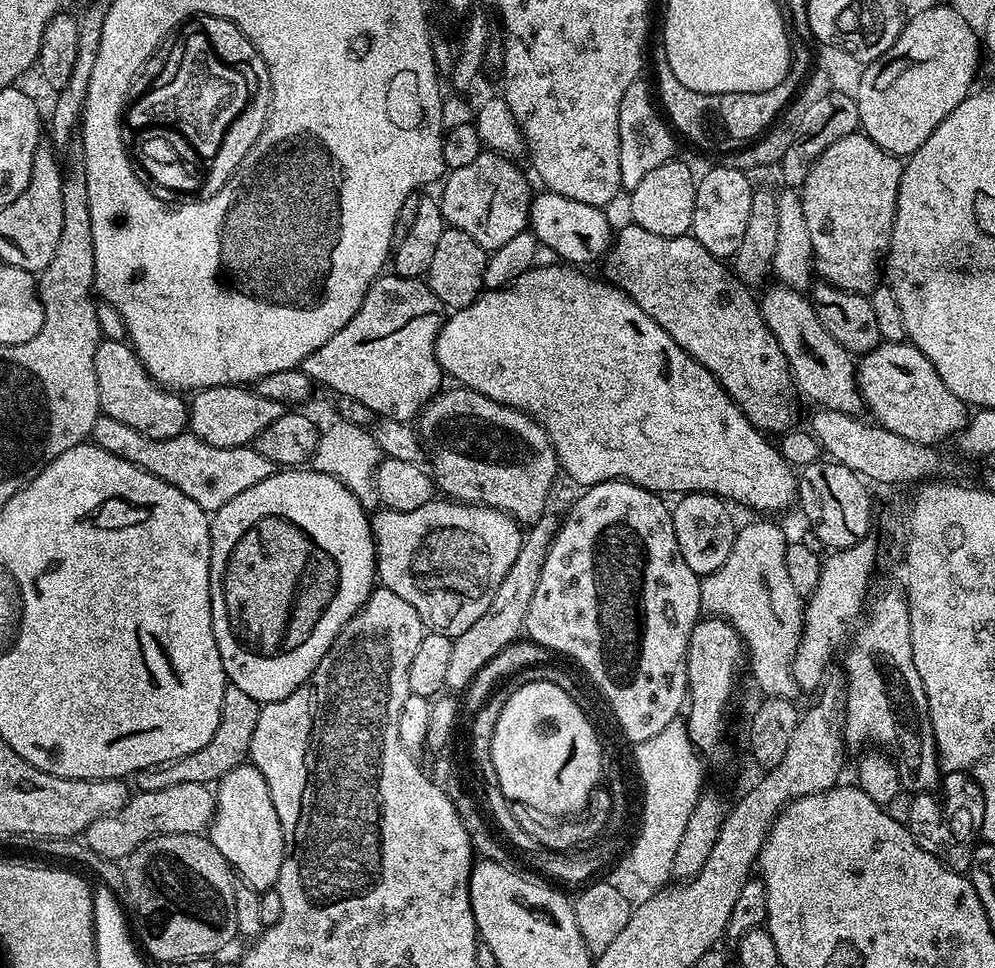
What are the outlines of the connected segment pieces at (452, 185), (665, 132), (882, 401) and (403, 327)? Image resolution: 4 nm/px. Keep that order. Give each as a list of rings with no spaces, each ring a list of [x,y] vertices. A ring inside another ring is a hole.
[[[482,150],[470,166],[449,171],[442,180],[444,189],[438,193],[445,225],[470,234],[470,238],[487,253],[510,242],[514,234],[525,231],[530,224],[528,211],[532,209],[534,189],[516,164],[519,163],[507,156]]]
[[[641,78],[641,79],[635,80],[634,82],[630,82],[630,87],[628,87],[626,89],[626,94],[622,94],[622,106],[618,110],[618,134],[620,135],[620,169],[622,170],[622,182],[620,183],[620,186],[621,186],[621,189],[624,189],[624,190],[630,190],[634,186],[638,186],[638,182],[642,182],[642,178],[646,178],[646,174],[650,174],[650,170],[654,170],[657,166],[662,166],[663,164],[665,164],[667,162],[667,160],[673,159],[673,156],[675,153],[672,151],[674,151],[676,148],[677,137],[674,135],[673,129],[671,127],[669,127],[669,125],[666,123],[665,117],[662,115],[661,109],[658,107],[657,101],[654,99],[653,89],[650,87],[650,84],[649,84],[650,89],[648,89],[648,84],[647,84],[646,80],[647,79]]]
[[[881,342],[874,350],[863,353],[858,360],[856,381],[860,384],[860,397],[864,400],[867,411],[872,411],[871,419],[894,434],[902,434],[902,438],[910,438],[910,442],[936,446],[941,443],[939,440],[944,440],[947,436],[955,437],[968,423],[970,412],[964,401],[949,390],[946,382],[942,382],[938,370],[934,370],[926,354],[922,354],[922,350],[910,342]]]
[[[395,274],[381,275],[368,287],[364,304],[354,314],[354,318],[350,318],[350,322],[346,322],[346,326],[342,326],[342,330],[338,330],[338,334],[330,338],[330,342],[318,346],[318,350],[314,350],[314,354],[304,360],[302,370],[319,387],[321,384],[322,387],[329,388],[337,397],[348,395],[357,399],[377,417],[415,421],[421,410],[442,388],[442,369],[436,357],[436,339],[445,319],[446,312],[440,299],[428,289],[423,279],[411,280]]]

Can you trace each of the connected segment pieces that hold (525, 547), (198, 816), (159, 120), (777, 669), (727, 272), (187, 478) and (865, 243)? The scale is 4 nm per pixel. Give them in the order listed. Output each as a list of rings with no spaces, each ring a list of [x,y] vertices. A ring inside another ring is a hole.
[[[551,514],[539,516],[527,525],[522,546],[518,546],[518,558],[506,570],[506,578],[502,578],[502,586],[498,586],[498,594],[486,606],[486,614],[474,622],[463,634],[458,634],[452,641],[450,659],[448,659],[444,688],[449,693],[463,693],[470,686],[474,674],[494,658],[506,646],[510,646],[515,640],[521,639],[526,622],[526,610],[530,610],[530,602],[534,598],[534,589],[538,586],[538,578],[542,574],[542,566],[546,566],[546,554],[549,546],[554,542],[556,532],[560,528],[561,521],[555,520]]]
[[[182,782],[178,786],[166,786],[166,790],[158,790],[157,792],[141,792],[137,791],[135,794],[129,795],[126,803],[121,806],[118,811],[109,816],[103,816],[98,818],[98,822],[90,822],[90,826],[82,834],[83,843],[88,845],[91,852],[96,852],[98,855],[103,856],[106,860],[113,862],[123,861],[128,857],[131,852],[138,846],[142,846],[150,838],[155,836],[165,836],[166,834],[200,834],[207,829],[208,825],[212,823],[212,816],[216,813],[216,794],[215,791],[209,785],[199,784],[198,782]]]
[[[193,32],[184,44],[176,73],[168,83],[154,89],[148,96],[134,100],[127,109],[126,122],[134,130],[149,126],[173,128],[186,138],[201,159],[211,160],[218,152],[230,122],[248,104],[250,82],[241,69],[217,58],[203,32]]]
[[[756,518],[753,524],[748,524],[737,531],[734,538],[734,550],[730,550],[730,558],[726,558],[726,562],[722,562],[722,566],[718,566],[718,570],[714,570],[709,576],[703,577],[700,581],[700,610],[701,613],[708,616],[718,616],[722,620],[728,620],[735,626],[736,633],[740,635],[741,640],[744,642],[746,649],[746,664],[752,667],[752,680],[756,683],[756,688],[761,693],[761,697],[767,698],[773,696],[774,698],[786,698],[792,700],[797,695],[798,689],[796,686],[796,679],[792,673],[792,659],[794,654],[798,650],[798,642],[800,641],[800,635],[804,629],[804,604],[802,603],[802,597],[798,594],[797,590],[794,590],[793,583],[790,582],[789,572],[786,571],[786,552],[790,543],[789,537],[784,537],[784,532],[776,524],[771,524],[771,519],[768,518]]]
[[[631,222],[625,223],[624,229],[615,233],[614,239],[603,257],[604,264],[603,275],[606,277],[607,283],[615,284],[616,287],[631,298],[638,306],[642,306],[642,310],[646,310],[646,314],[650,314],[650,318],[654,318],[654,322],[658,322],[658,326],[662,326],[662,330],[666,330],[666,334],[670,334],[670,338],[674,338],[674,342],[678,342],[678,346],[682,346],[682,350],[686,350],[686,354],[690,354],[698,361],[707,372],[711,372],[716,377],[718,383],[724,388],[724,392],[729,396],[736,405],[739,406],[742,415],[752,423],[755,428],[760,429],[765,434],[784,434],[789,431],[797,422],[796,420],[796,400],[798,401],[798,393],[792,383],[792,372],[788,369],[786,362],[786,354],[782,354],[782,346],[778,346],[778,338],[774,338],[774,334],[766,326],[766,322],[760,313],[760,305],[757,297],[752,297],[753,289],[749,285],[743,284],[740,277],[736,275],[731,267],[728,268],[723,259],[714,254],[710,254],[710,250],[706,250],[706,246],[702,246],[702,242],[698,242],[693,236],[663,236],[662,234],[650,234],[650,230],[642,230],[642,226]]]
[[[103,414],[94,422],[91,439],[102,450],[110,450],[110,454],[126,458],[126,462],[134,462],[134,466],[170,482],[174,490],[182,490],[186,498],[194,498],[194,502],[198,502],[198,506],[209,514],[226,506],[230,498],[238,498],[242,490],[250,490],[250,486],[266,482],[266,478],[278,470],[277,464],[258,454],[254,446],[210,446],[210,442],[202,442],[202,438],[193,436],[188,430],[174,438],[146,438],[146,434],[138,434],[134,426],[126,426],[126,422],[118,422],[118,418]]]
[[[858,130],[846,138],[838,138],[814,162],[810,174],[806,174],[804,187],[799,189],[802,214],[806,214],[806,230],[810,230],[810,242],[814,257],[814,268],[833,288],[844,288],[847,292],[871,293],[882,280],[882,257],[892,241],[892,223],[896,217],[898,186],[904,173],[901,157],[892,156],[882,150]]]

